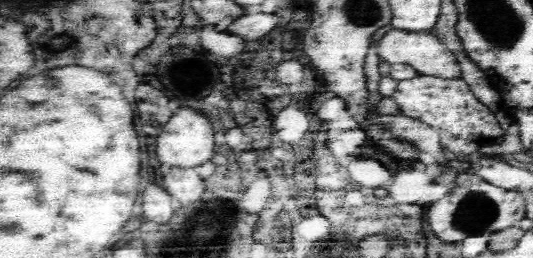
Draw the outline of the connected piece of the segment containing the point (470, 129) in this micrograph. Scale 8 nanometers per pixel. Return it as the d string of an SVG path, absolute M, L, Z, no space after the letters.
M418 75L416 79L400 81L396 87L396 93L392 95L398 103L398 115L420 119L428 125L432 125L438 133L448 131L450 135L456 135L456 139L476 141L476 143L492 143L498 137L504 137L504 131L500 129L500 123L494 115L494 111L484 105L468 81L464 79L444 79L444 77L430 77L430 75Z

